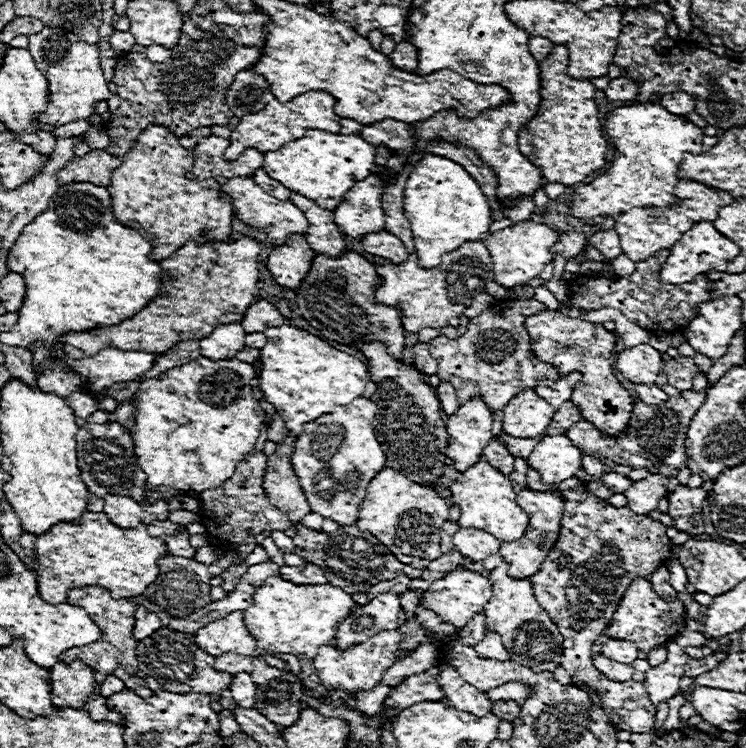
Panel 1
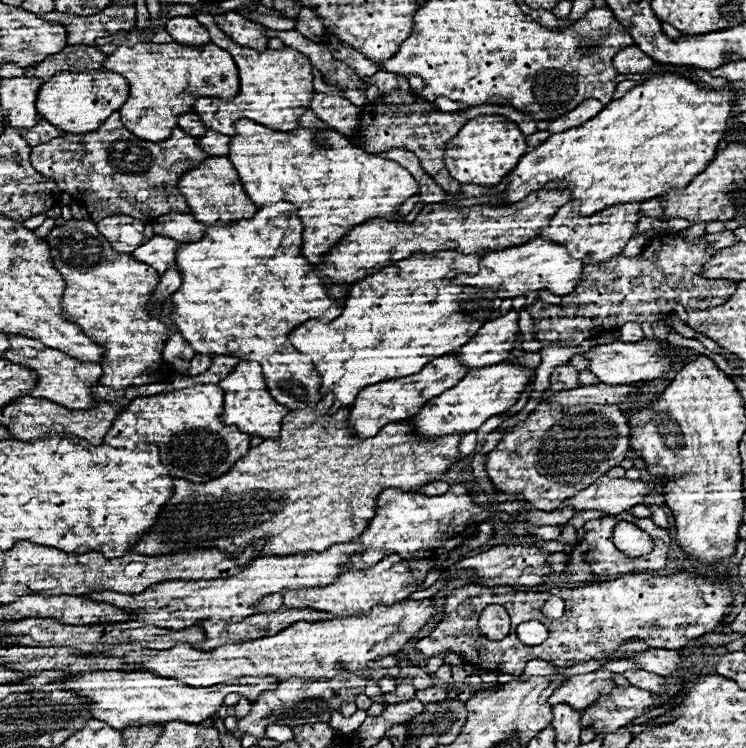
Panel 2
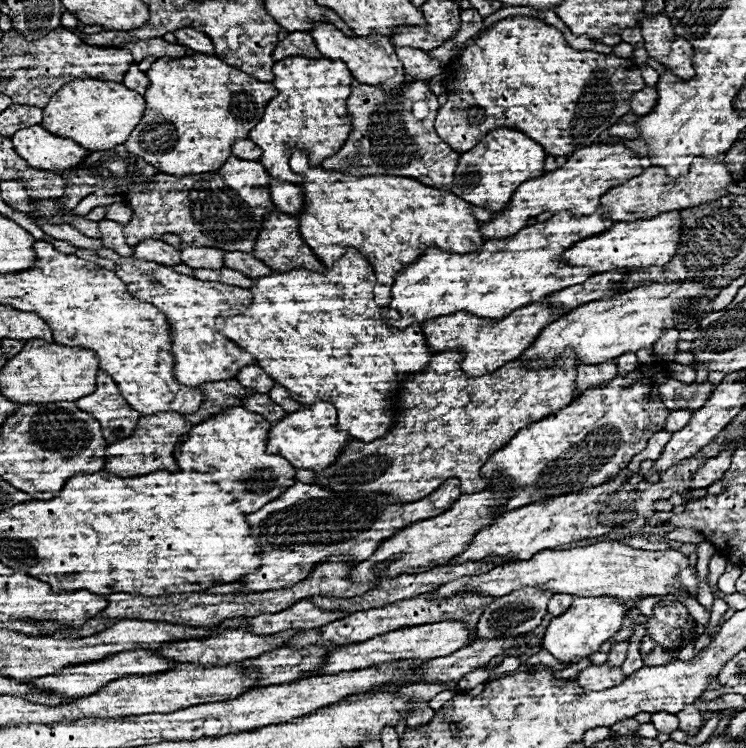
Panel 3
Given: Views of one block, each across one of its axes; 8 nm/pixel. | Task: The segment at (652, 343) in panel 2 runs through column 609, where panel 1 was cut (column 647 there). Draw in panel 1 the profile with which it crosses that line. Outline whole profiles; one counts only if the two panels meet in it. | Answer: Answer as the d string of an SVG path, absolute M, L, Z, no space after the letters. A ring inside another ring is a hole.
M640 344L618 352L616 368L634 384L654 384L658 370L662 368L662 358L650 344Z

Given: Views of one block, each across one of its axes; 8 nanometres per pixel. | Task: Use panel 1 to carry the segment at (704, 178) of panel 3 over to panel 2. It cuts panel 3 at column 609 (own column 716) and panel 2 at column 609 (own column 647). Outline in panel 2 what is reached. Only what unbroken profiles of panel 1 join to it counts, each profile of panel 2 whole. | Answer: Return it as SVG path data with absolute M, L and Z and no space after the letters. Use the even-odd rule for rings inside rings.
M578 202L564 204L548 222L548 226L540 228L538 236L550 242L556 242L568 250L568 254L576 260L582 260L584 264L604 262L606 258L614 258L620 254L620 250L626 246L626 242L632 238L636 224L642 216L638 216L640 204L624 204L624 206L610 206L598 214L592 214L588 218L580 216Z

